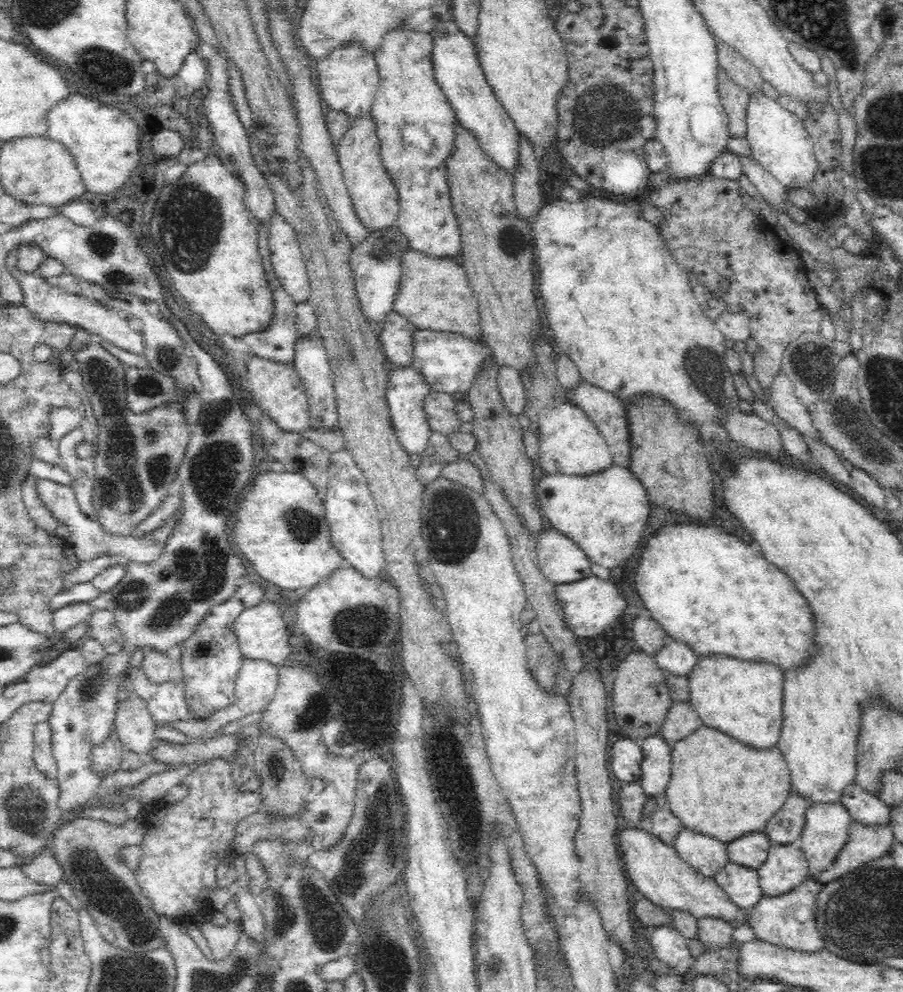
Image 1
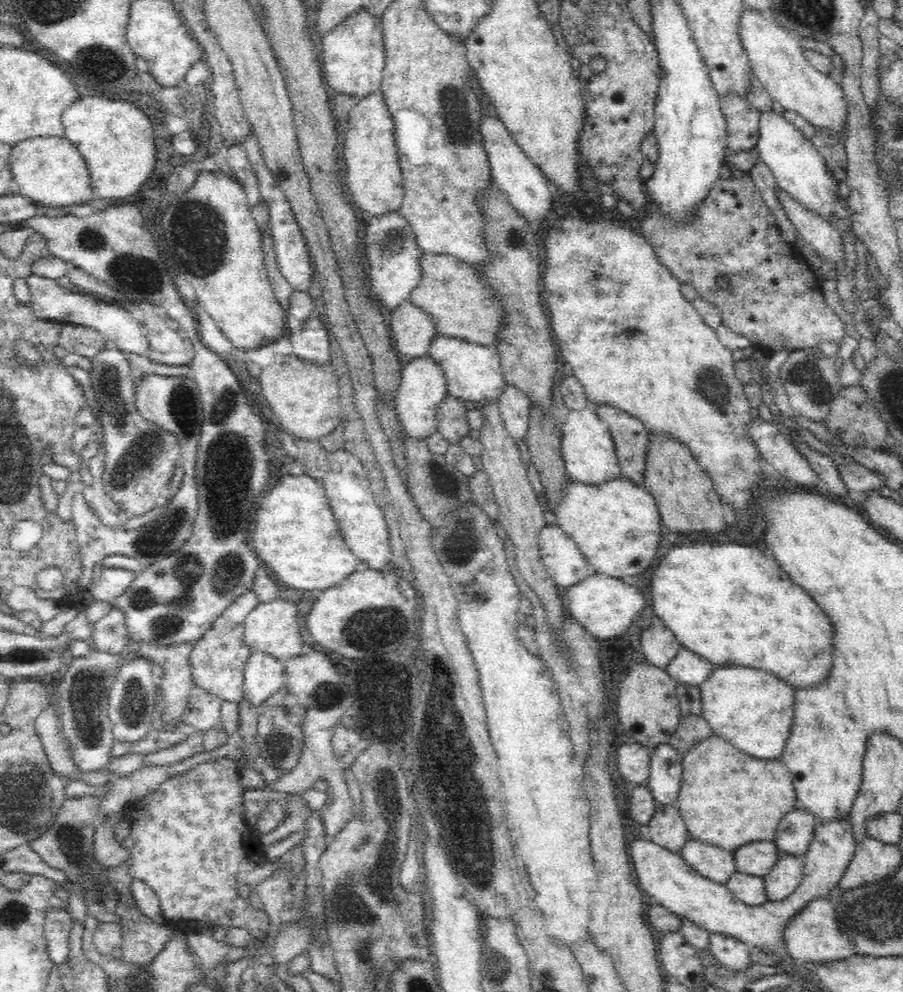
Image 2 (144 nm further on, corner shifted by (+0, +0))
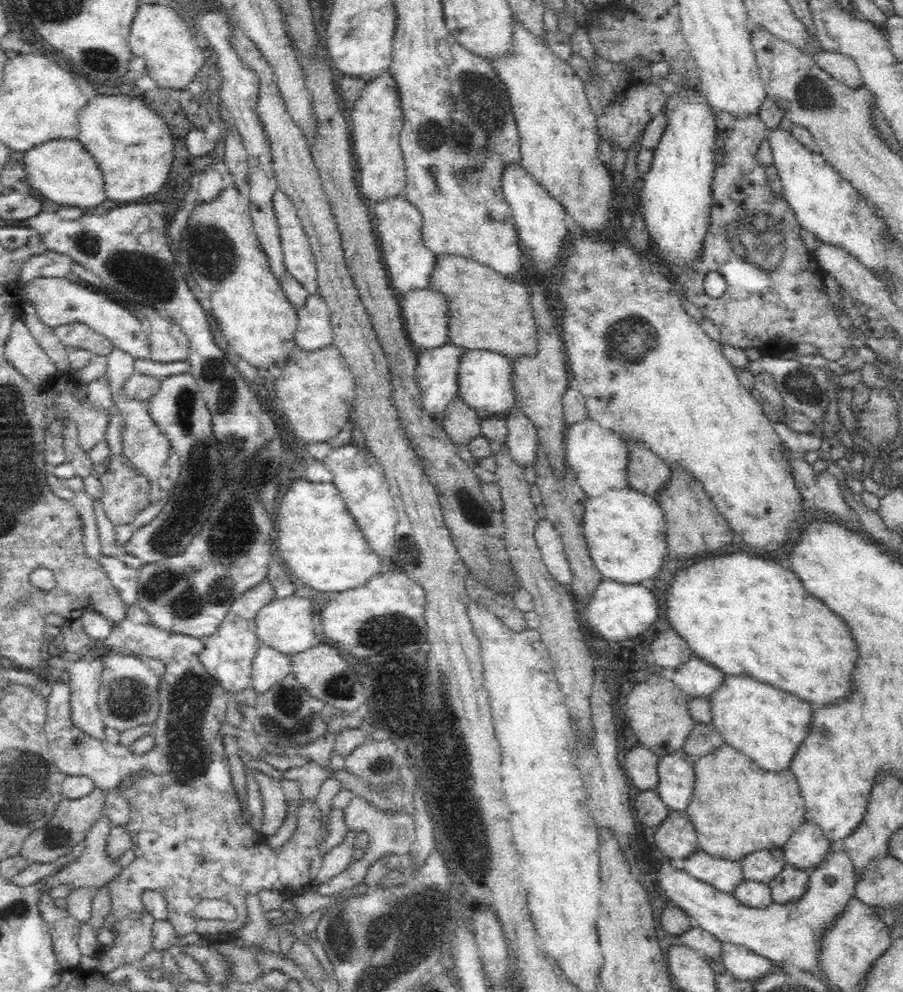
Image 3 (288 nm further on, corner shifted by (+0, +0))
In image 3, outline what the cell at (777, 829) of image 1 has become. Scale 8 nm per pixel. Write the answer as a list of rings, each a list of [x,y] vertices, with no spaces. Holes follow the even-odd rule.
[[[802,820],[802,824],[782,844],[782,852],[790,864],[796,864],[800,870],[810,870],[810,866],[820,862],[826,854],[828,842],[830,838],[826,838],[818,824]]]

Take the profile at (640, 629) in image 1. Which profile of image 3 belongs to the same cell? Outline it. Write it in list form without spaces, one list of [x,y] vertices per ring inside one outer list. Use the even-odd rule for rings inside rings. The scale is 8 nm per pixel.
[[[662,630],[658,632],[652,642],[650,642],[650,656],[654,660],[654,666],[658,670],[662,668],[676,668],[680,662],[686,662],[692,654],[690,646],[686,644],[686,640],[680,634],[674,634],[674,630]]]

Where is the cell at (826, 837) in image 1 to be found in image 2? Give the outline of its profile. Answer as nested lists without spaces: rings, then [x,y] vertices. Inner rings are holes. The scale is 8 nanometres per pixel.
[[[848,814],[842,816],[832,816],[826,820],[818,820],[812,828],[810,842],[804,850],[804,876],[796,892],[792,892],[786,900],[782,902],[770,902],[760,906],[748,906],[740,900],[734,900],[732,892],[726,888],[726,884],[720,884],[716,880],[710,880],[702,874],[698,874],[678,852],[672,852],[670,848],[652,842],[650,838],[634,838],[628,846],[630,860],[632,860],[632,874],[636,878],[636,886],[644,890],[648,896],[658,900],[662,908],[670,910],[672,914],[680,918],[688,918],[694,924],[702,926],[708,932],[720,932],[728,934],[736,940],[742,940],[750,946],[762,948],[764,952],[772,952],[766,946],[776,946],[780,948],[780,932],[784,930],[782,926],[790,920],[790,916],[798,914],[806,902],[814,898],[826,896],[826,892],[832,896],[838,888],[836,882],[840,880],[842,872],[846,870],[846,864],[850,856],[854,854],[858,840],[854,836],[854,824]]]

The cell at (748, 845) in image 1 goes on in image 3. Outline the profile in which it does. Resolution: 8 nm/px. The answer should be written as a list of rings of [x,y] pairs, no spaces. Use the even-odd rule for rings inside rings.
[[[758,848],[740,858],[742,874],[746,880],[760,880],[766,882],[772,880],[782,866],[786,864],[786,856],[782,848]]]

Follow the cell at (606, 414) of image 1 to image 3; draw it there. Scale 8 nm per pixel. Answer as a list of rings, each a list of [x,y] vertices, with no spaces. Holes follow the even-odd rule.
[[[626,438],[626,448],[628,448],[628,468],[626,468],[626,478],[630,488],[644,492],[646,496],[656,498],[658,490],[662,484],[668,480],[670,466],[658,458],[656,452],[652,452],[646,446],[646,440],[636,440],[636,438]]]

